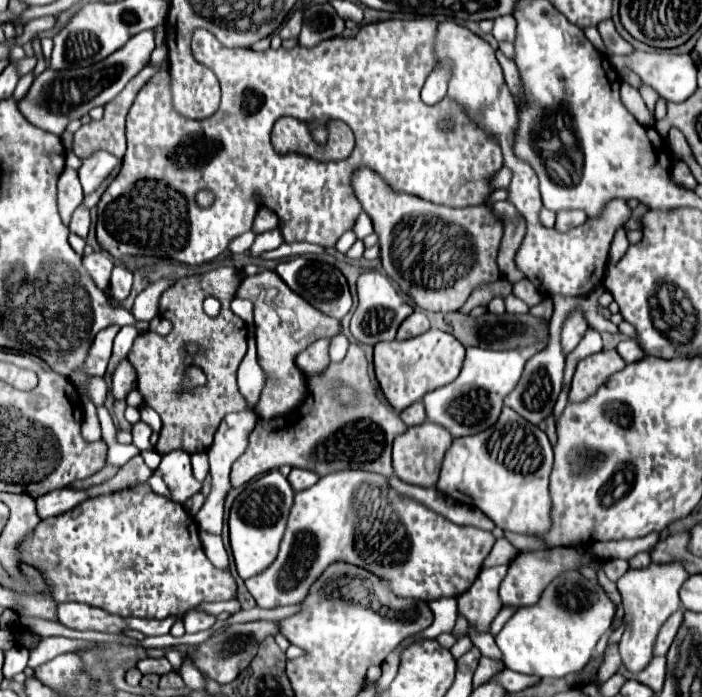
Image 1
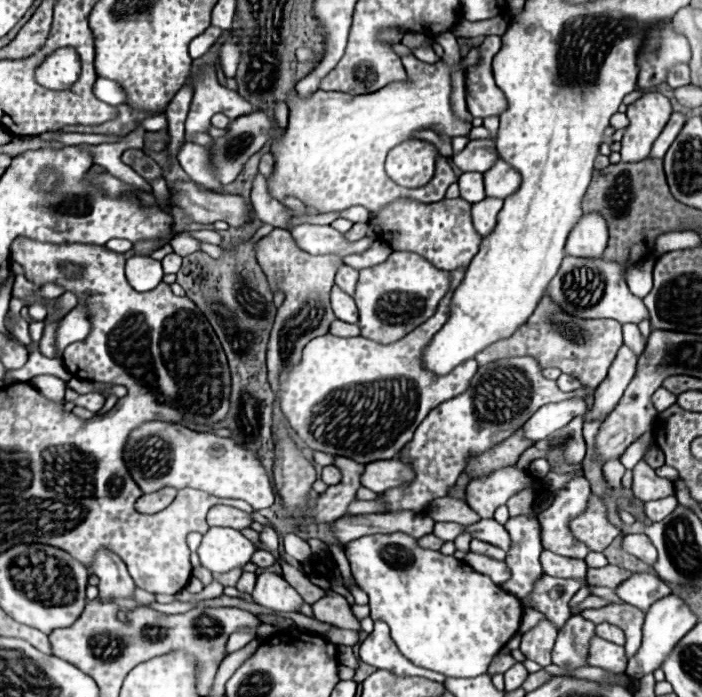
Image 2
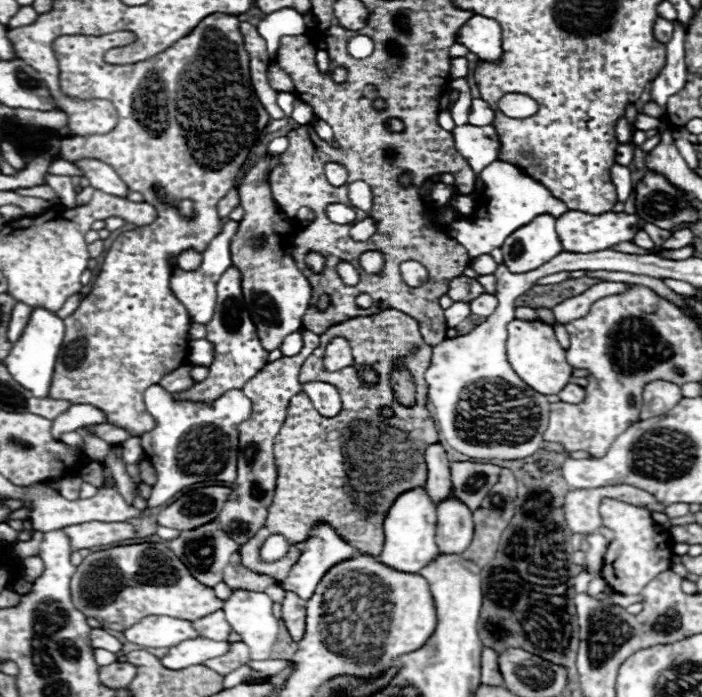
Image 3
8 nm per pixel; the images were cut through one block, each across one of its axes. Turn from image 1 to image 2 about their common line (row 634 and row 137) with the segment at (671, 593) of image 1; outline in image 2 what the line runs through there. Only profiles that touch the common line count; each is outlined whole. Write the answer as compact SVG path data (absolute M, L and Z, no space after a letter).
M648 92L628 106L628 128L622 138L622 162L642 162L648 158L654 140L666 126L672 106L660 92Z

